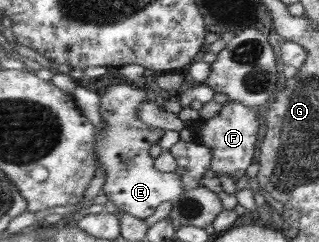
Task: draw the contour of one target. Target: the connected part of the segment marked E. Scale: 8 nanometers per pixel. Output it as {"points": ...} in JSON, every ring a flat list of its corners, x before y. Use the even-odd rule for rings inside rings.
{"points":[[125,82,110,85,100,96,100,114,106,122,104,130,99,127,98,143,94,143,94,154,105,171,105,184,101,189,107,198,122,211,138,219,149,218,164,202,174,202,182,193,182,179,174,172,162,173,152,167,148,143,144,131,138,131,138,106,147,102,148,91,142,83]]}

